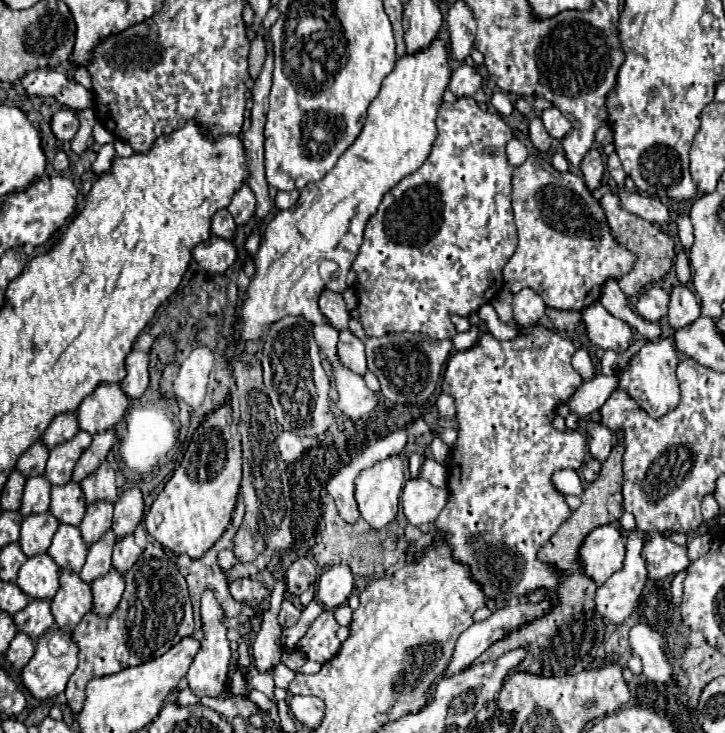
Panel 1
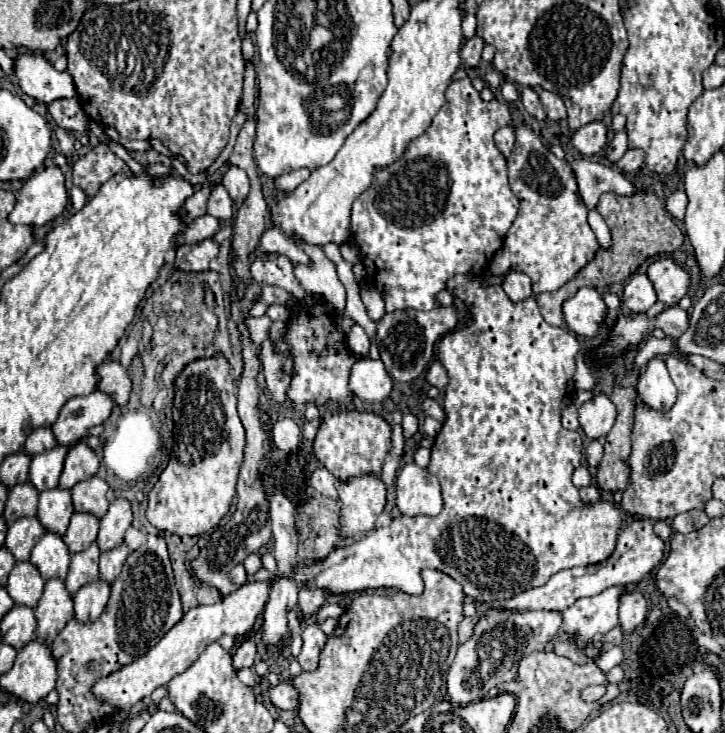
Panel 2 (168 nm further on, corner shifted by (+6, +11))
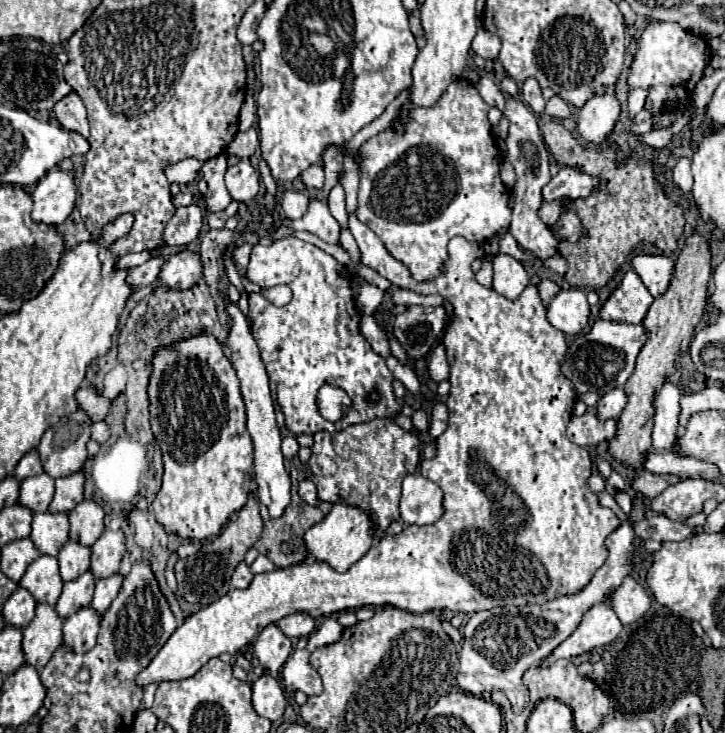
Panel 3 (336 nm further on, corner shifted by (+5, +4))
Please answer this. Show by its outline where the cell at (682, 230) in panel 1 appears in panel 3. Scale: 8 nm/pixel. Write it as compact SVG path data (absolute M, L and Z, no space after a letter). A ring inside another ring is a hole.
M679 159L675 169L673 169L673 181L677 187L681 187L683 193L691 191L693 185L693 175L691 175L691 161L689 159Z

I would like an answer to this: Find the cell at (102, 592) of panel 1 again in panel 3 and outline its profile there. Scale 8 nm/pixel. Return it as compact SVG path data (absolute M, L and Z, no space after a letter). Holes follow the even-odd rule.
M81 607L77 613L65 619L63 641L71 645L71 649L77 653L89 651L95 645L99 625L101 625L101 615L97 615L93 607Z

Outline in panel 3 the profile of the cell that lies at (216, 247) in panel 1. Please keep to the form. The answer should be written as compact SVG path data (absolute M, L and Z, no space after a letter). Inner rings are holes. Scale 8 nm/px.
M189 249L173 253L169 261L161 269L161 285L167 289L189 289L197 283L197 279L203 275L203 263L199 253L193 253Z

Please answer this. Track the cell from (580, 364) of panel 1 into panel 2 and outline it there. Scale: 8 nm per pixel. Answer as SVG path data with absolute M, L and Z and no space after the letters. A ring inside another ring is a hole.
M578 354L576 360L578 360L578 362L576 362L576 374L574 374L576 388L578 388L578 390L592 390L596 382L594 382L594 376L592 376L590 366L586 364L584 354Z

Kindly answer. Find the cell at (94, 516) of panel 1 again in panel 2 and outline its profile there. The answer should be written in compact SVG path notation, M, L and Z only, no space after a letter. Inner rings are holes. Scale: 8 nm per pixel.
M74 514L70 520L70 526L64 534L64 542L68 546L70 554L78 554L86 550L98 534L98 520L90 514Z

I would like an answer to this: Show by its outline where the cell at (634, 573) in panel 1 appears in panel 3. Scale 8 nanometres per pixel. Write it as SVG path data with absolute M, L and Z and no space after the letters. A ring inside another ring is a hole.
M597 603L597 607L591 607L589 611L585 611L585 615L583 615L581 623L577 625L577 629L573 631L573 635L569 635L569 639L565 639L543 663L551 665L557 659L577 657L591 649L605 647L617 639L621 629L623 629L623 625L617 619L611 605Z

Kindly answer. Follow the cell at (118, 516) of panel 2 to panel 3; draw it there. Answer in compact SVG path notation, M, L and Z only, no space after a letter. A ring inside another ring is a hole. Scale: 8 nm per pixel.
M105 529L91 547L91 573L95 577L109 577L117 573L125 551L125 533L121 529Z

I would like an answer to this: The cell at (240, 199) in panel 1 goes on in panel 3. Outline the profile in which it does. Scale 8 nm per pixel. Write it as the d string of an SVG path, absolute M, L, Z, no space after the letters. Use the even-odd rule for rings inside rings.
M241 159L239 163L227 167L225 185L237 203L247 203L259 191L259 173L251 167L247 159Z

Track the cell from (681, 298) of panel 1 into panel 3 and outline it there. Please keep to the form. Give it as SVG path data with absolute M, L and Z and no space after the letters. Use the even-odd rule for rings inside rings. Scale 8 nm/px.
M635 255L633 267L653 297L665 295L673 279L673 259L665 255Z

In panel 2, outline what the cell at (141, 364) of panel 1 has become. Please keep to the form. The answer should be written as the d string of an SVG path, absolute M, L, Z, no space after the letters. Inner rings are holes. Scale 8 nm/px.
M104 360L98 368L98 390L108 394L116 406L126 406L128 404L128 396L130 396L130 376L126 372L126 368L120 368L118 362L110 362Z

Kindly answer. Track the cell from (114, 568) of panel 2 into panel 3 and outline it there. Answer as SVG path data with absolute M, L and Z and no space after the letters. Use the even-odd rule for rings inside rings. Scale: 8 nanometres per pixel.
M119 573L111 575L111 577L103 577L103 579L97 579L97 587L95 587L95 597L91 601L91 607L103 615L103 611L113 603L113 599L117 597L119 589L121 589L121 581L123 577Z

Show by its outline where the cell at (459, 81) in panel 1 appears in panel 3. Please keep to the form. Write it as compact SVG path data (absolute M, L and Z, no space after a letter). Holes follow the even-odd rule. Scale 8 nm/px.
M481 27L473 39L473 53L483 59L497 59L499 49L501 49L499 37Z

